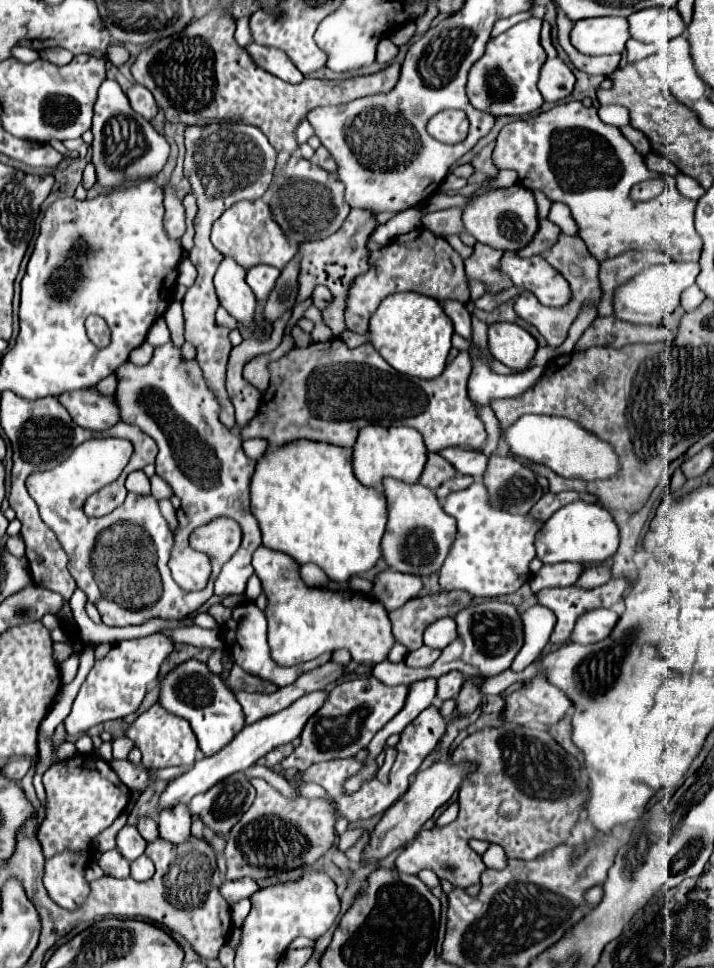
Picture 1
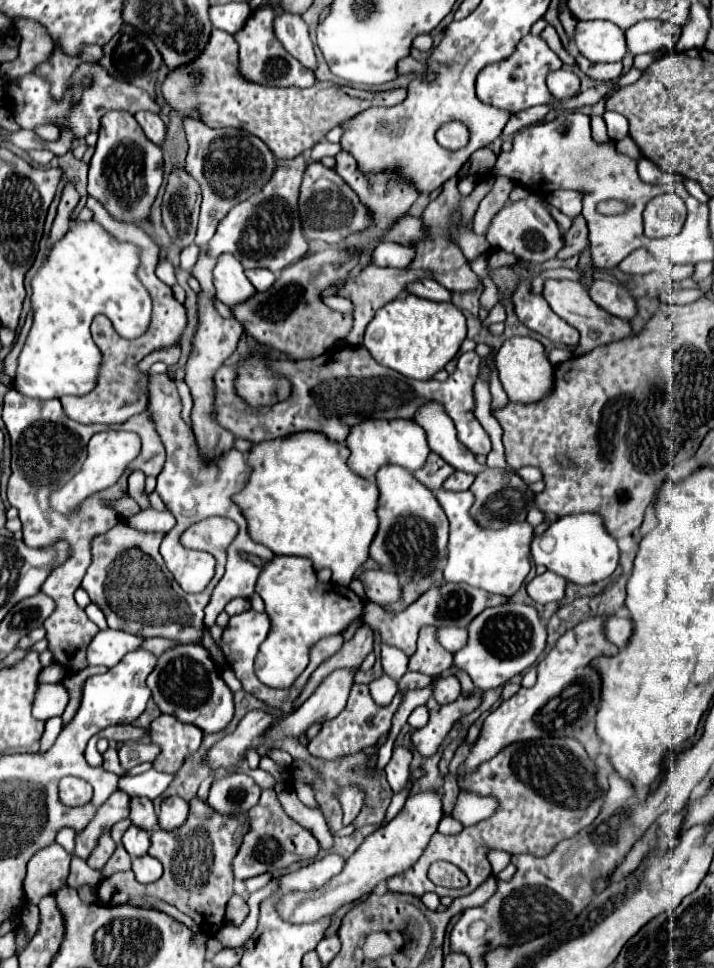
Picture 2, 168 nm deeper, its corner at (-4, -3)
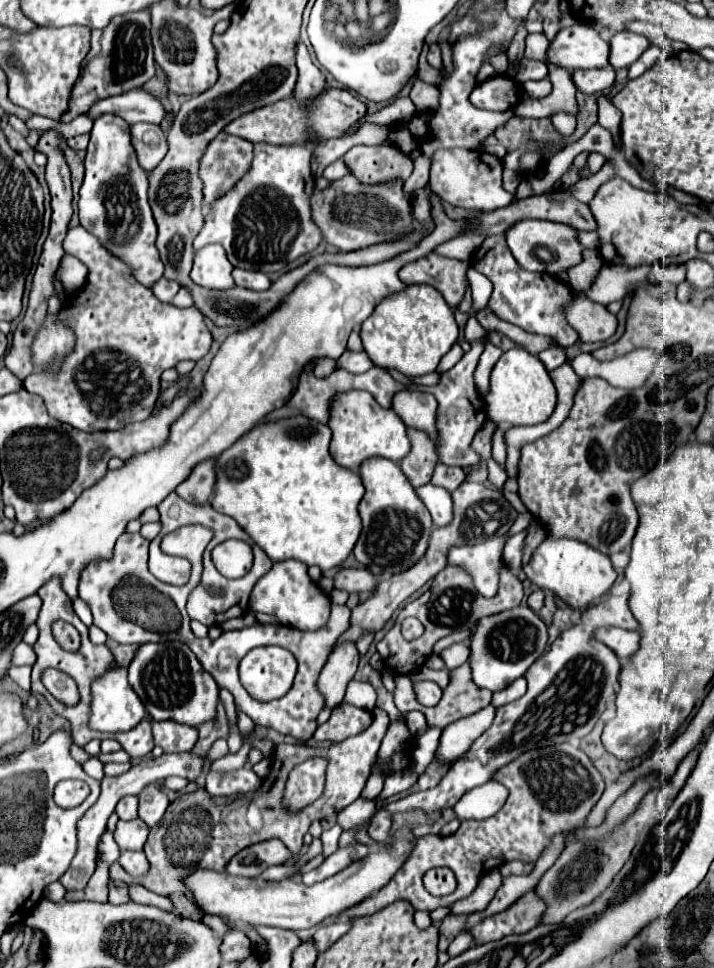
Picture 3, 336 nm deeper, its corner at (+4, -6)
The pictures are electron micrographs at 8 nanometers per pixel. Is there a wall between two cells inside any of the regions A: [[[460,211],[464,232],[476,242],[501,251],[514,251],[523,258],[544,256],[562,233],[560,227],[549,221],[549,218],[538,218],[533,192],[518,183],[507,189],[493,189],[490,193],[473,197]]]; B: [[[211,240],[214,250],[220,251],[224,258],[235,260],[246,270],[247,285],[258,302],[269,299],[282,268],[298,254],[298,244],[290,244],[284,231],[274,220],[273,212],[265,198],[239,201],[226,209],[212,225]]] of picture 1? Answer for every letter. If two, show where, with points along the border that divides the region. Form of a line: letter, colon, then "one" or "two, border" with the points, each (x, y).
A: two, border (539, 219), (532, 238), (516, 252)
B: two, border (246, 270), (250, 266), (261, 263), (276, 266), (280, 270)

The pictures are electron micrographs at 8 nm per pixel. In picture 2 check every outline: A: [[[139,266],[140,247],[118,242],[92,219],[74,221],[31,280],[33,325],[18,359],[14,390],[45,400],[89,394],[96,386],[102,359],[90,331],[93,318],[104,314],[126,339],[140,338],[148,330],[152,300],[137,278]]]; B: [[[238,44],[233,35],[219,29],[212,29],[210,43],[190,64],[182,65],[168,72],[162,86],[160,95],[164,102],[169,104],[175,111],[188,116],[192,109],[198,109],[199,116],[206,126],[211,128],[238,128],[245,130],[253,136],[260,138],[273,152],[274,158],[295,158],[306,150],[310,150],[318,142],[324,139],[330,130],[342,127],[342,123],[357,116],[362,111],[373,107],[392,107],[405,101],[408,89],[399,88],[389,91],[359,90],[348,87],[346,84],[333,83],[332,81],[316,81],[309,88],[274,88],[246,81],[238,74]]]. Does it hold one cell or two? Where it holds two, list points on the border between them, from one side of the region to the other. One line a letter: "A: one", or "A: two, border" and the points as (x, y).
A: one
B: one

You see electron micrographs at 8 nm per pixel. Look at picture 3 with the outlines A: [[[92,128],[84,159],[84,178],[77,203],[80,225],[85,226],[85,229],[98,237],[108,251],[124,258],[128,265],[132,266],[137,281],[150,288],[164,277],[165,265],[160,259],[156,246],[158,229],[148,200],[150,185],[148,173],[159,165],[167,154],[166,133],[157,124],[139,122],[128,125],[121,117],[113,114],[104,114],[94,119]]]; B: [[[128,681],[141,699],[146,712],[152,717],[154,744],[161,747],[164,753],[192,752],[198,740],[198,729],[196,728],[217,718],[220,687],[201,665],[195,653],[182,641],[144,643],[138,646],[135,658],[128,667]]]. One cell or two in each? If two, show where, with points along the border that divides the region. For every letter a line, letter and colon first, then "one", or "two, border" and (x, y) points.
A: two, border (130, 125), (130, 142), (136, 152), (140, 166), (147, 173)
B: two, border (153, 720), (171, 719), (195, 728)

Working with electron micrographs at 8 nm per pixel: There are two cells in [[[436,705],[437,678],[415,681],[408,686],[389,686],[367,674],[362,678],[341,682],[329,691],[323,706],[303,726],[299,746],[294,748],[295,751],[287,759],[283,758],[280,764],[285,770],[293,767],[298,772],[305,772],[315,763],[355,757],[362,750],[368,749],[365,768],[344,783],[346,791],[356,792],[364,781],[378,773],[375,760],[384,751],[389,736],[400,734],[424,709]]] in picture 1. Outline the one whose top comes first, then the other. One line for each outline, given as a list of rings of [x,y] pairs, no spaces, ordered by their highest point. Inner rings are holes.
[[[371,674],[341,682],[329,691],[323,706],[303,726],[299,746],[280,764],[285,770],[293,767],[298,772],[305,772],[315,763],[355,757],[367,749],[373,736],[401,711],[407,694],[408,686],[385,685]]]
[[[427,678],[415,681],[408,685],[408,694],[401,711],[387,722],[382,729],[373,736],[373,740],[367,746],[368,756],[365,759],[365,768],[354,777],[350,777],[344,783],[344,789],[348,792],[356,792],[360,785],[371,779],[378,773],[376,757],[384,751],[384,746],[389,736],[401,733],[411,721],[428,707],[438,705],[437,701],[437,678]]]

